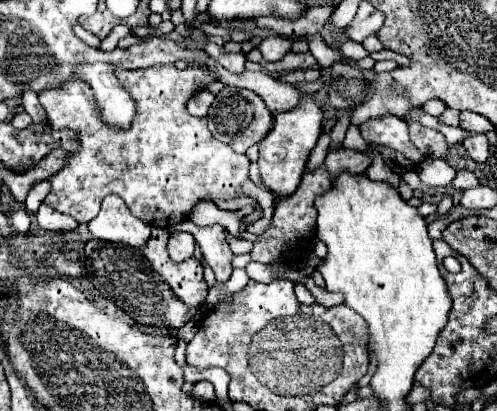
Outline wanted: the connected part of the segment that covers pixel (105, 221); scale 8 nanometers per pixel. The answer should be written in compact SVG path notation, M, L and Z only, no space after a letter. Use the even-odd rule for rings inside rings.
M110 194L102 200L100 214L88 222L88 230L100 240L120 242L138 248L148 242L152 226L132 216L132 212L120 196Z

